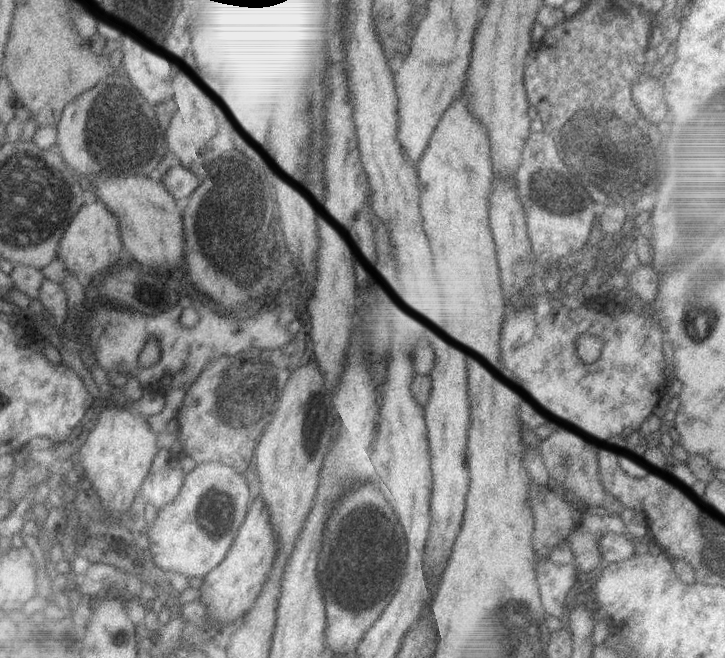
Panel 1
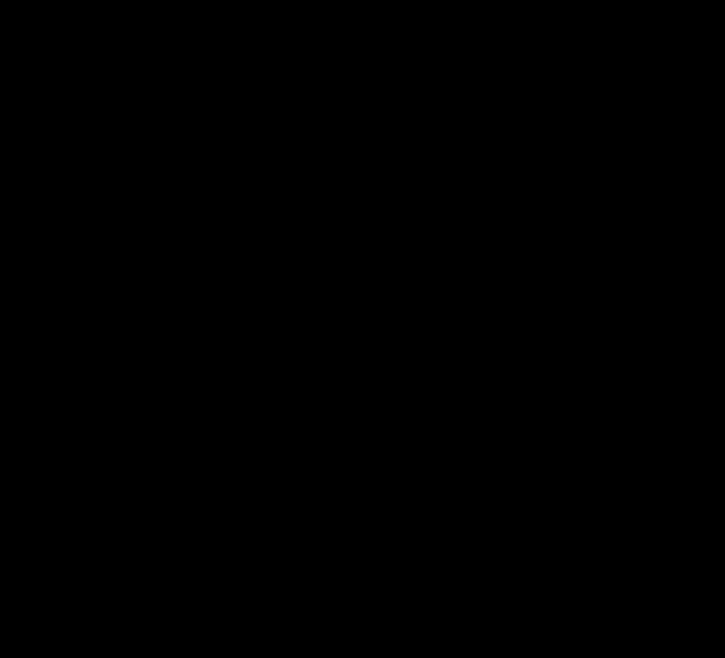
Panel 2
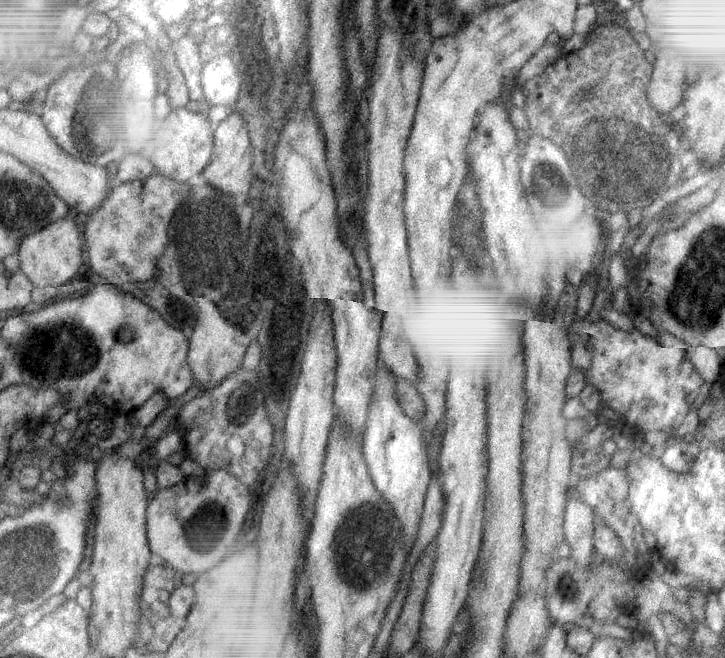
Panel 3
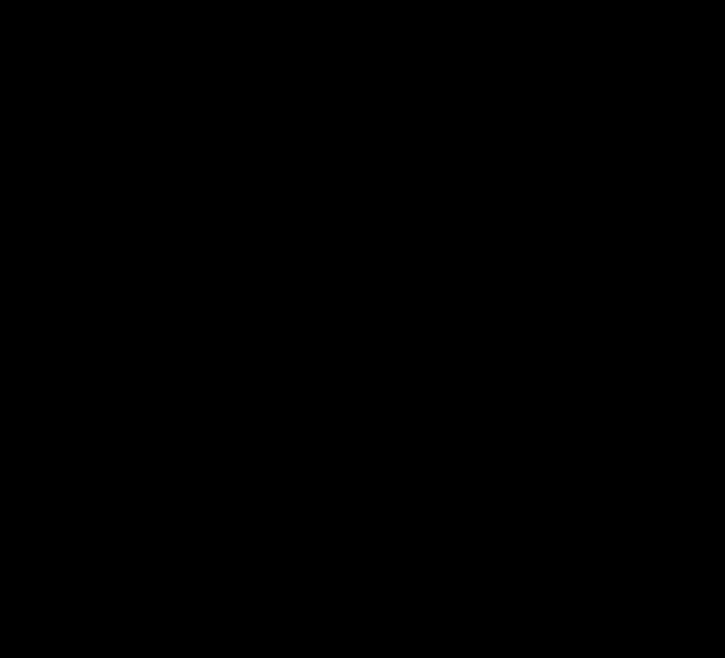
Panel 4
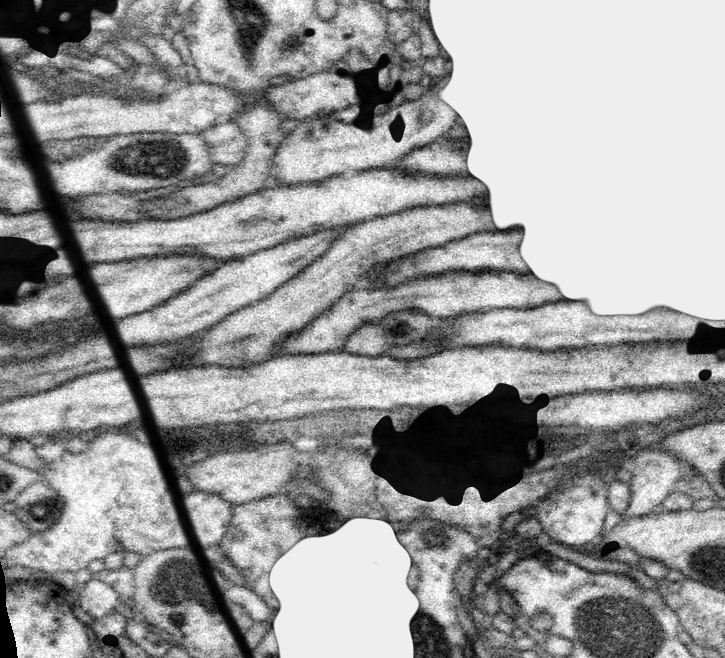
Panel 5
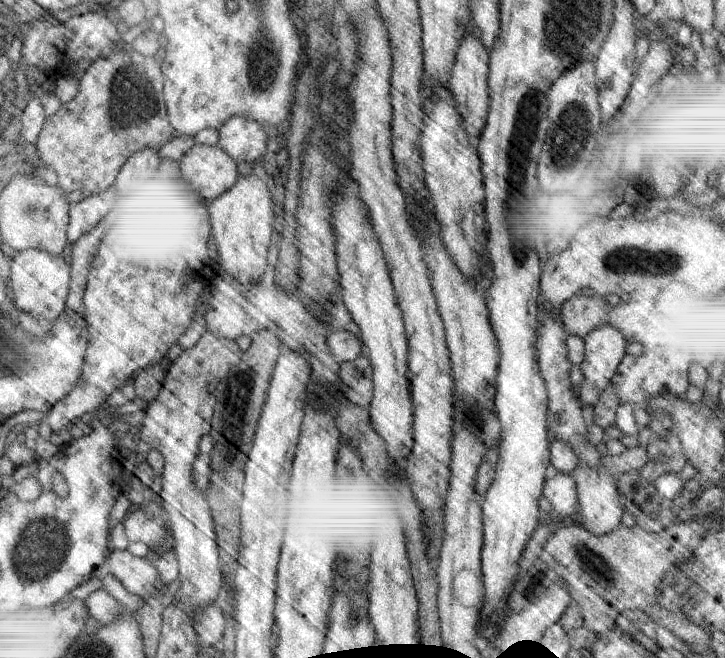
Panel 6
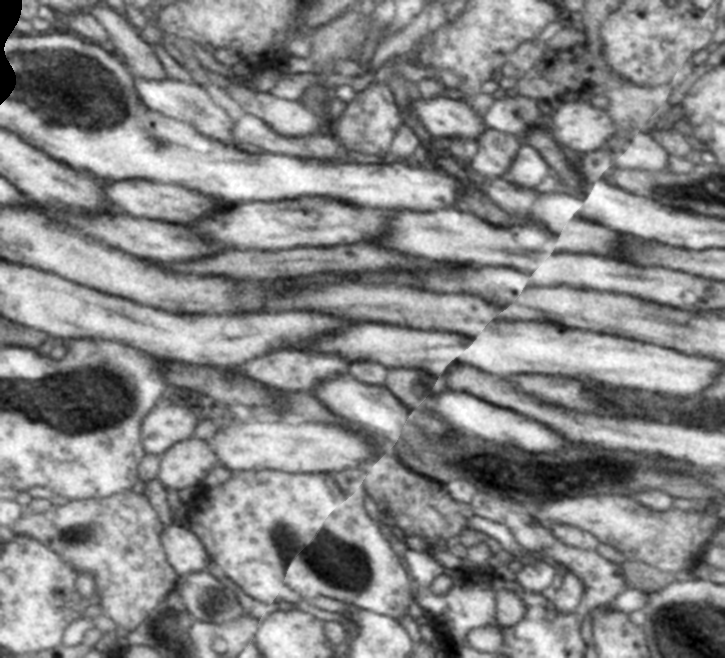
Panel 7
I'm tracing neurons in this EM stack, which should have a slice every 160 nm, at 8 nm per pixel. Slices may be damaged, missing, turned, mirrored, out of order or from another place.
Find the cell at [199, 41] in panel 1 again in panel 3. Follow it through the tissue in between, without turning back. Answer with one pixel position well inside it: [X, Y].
[219, 79]

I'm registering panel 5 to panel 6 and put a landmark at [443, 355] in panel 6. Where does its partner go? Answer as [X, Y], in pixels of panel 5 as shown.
[370, 250]

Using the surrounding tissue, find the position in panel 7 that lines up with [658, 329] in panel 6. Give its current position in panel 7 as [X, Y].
[396, 47]

